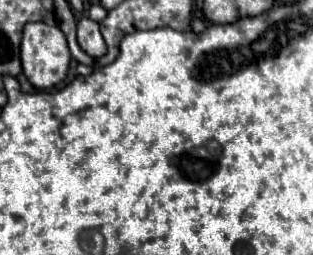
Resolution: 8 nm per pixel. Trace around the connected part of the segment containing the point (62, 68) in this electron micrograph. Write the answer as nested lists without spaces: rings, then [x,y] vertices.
[[[28,23],[22,33],[20,61],[22,61],[22,73],[36,89],[50,89],[58,85],[66,77],[68,63],[70,63],[70,49],[62,29],[46,23]]]

